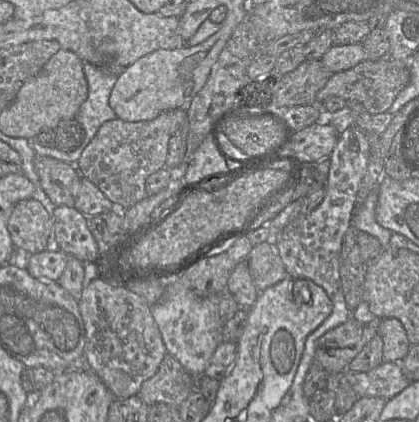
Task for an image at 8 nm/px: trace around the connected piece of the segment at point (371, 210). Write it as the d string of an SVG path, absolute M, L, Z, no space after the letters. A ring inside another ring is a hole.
M378 189L372 190L363 205L353 214L353 225L362 232L377 238L383 248L390 243L392 231L382 227L376 220L376 205L378 202Z

